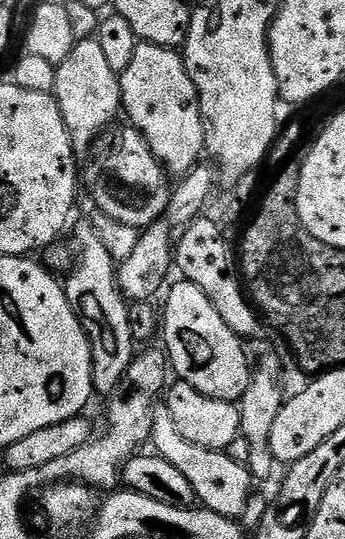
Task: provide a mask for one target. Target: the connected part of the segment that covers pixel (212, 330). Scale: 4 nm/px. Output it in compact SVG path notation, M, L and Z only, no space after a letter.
M176 281L175 286L172 284L166 290L167 306L161 309L161 341L163 337L162 344L173 373L175 369L174 376L201 391L201 395L232 403L242 401L253 376L253 365L247 362L247 353L243 350L244 342L217 315L217 307L209 303L209 295L201 287L192 281Z

